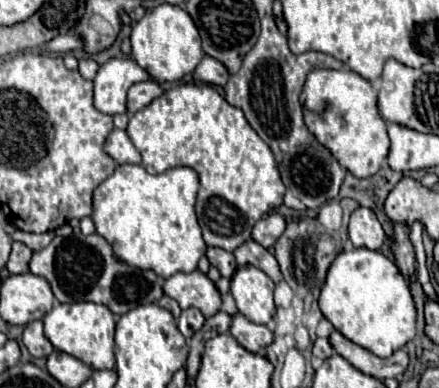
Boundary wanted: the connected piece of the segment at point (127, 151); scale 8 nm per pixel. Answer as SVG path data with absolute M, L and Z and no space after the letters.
M113 130L105 140L105 152L117 162L117 164L141 164L141 154L133 146L131 138L125 130Z

